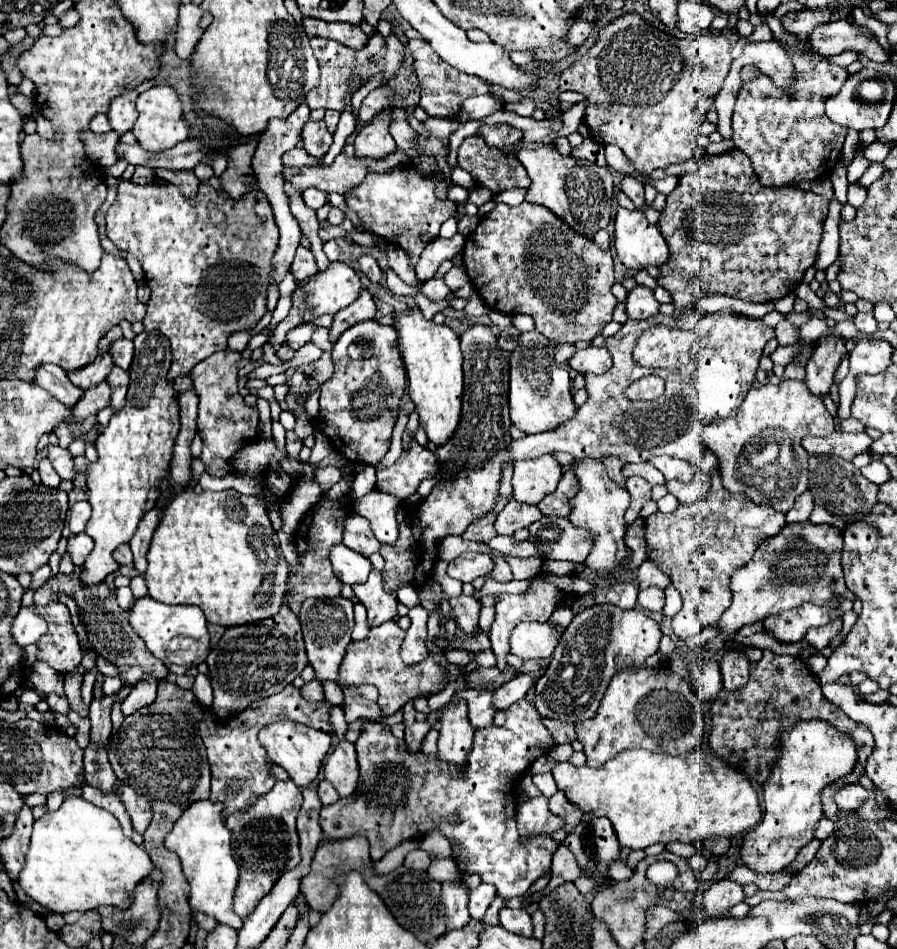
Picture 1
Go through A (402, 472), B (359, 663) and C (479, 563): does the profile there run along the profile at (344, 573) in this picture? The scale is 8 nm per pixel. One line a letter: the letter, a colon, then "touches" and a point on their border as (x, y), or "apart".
A: apart
B: apart
C: apart

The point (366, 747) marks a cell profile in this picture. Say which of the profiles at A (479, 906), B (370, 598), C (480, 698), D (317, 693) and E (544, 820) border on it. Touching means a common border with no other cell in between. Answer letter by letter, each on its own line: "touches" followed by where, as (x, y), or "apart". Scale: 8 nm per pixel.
A: touches (492, 885)
B: apart
C: touches (483, 728)
D: apart
E: touches (518, 830)

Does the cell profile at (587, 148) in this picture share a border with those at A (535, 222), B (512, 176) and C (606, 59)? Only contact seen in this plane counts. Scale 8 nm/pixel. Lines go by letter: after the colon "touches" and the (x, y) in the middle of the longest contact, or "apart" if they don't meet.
A: apart
B: apart
C: touches (597, 141)

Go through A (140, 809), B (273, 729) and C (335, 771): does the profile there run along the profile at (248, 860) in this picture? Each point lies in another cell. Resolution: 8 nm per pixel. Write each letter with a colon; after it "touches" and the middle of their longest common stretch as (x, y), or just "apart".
A: apart
B: touches (295, 783)
C: apart

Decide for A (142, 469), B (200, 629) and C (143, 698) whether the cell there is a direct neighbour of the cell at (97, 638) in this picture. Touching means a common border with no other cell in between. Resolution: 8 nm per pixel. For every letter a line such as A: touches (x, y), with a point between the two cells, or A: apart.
A: touches (84, 584)
B: touches (145, 644)
C: touches (147, 678)

